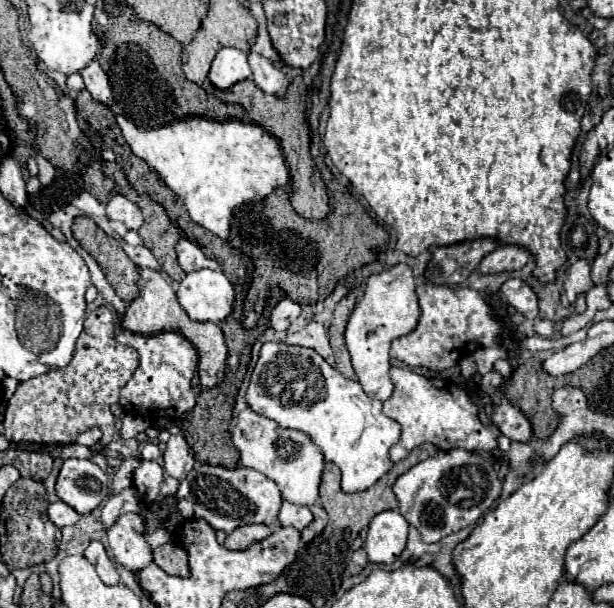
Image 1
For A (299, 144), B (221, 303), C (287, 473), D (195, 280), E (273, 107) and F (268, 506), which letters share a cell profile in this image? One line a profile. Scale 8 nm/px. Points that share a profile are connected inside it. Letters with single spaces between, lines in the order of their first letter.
A E
B D
C
F

